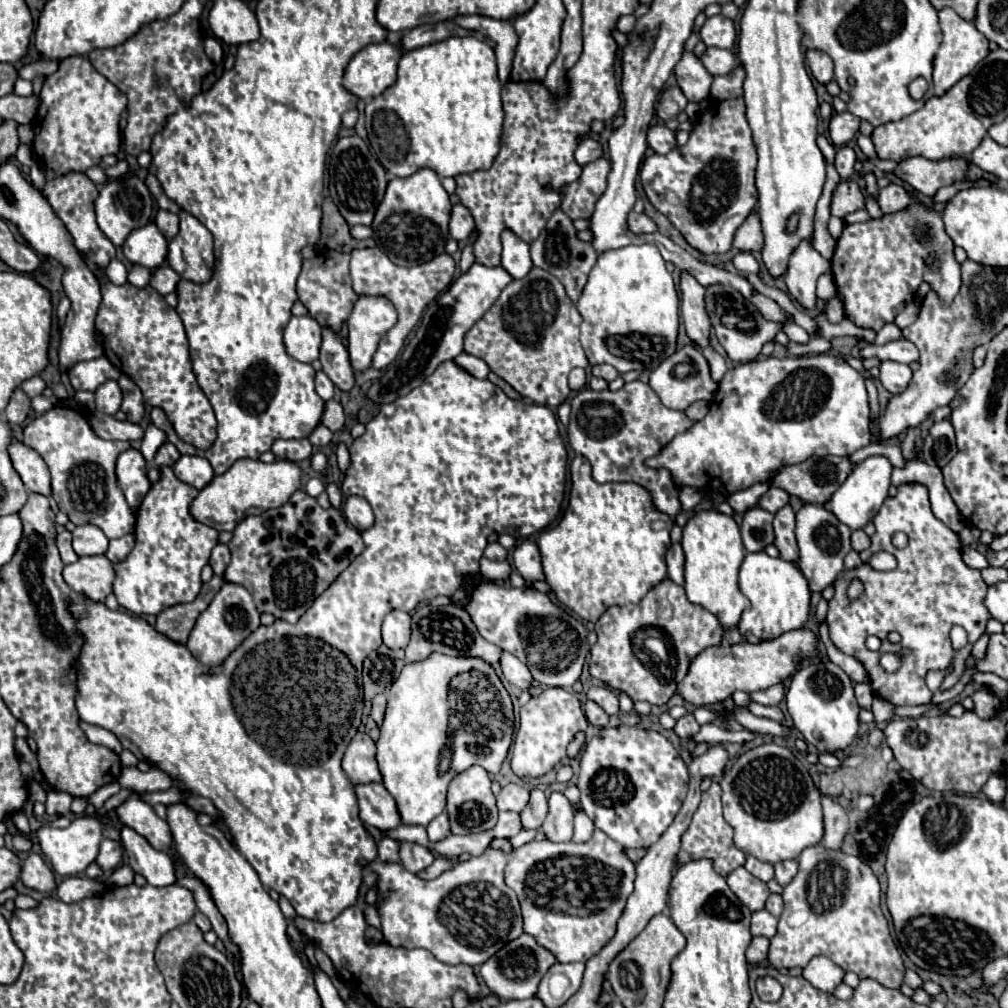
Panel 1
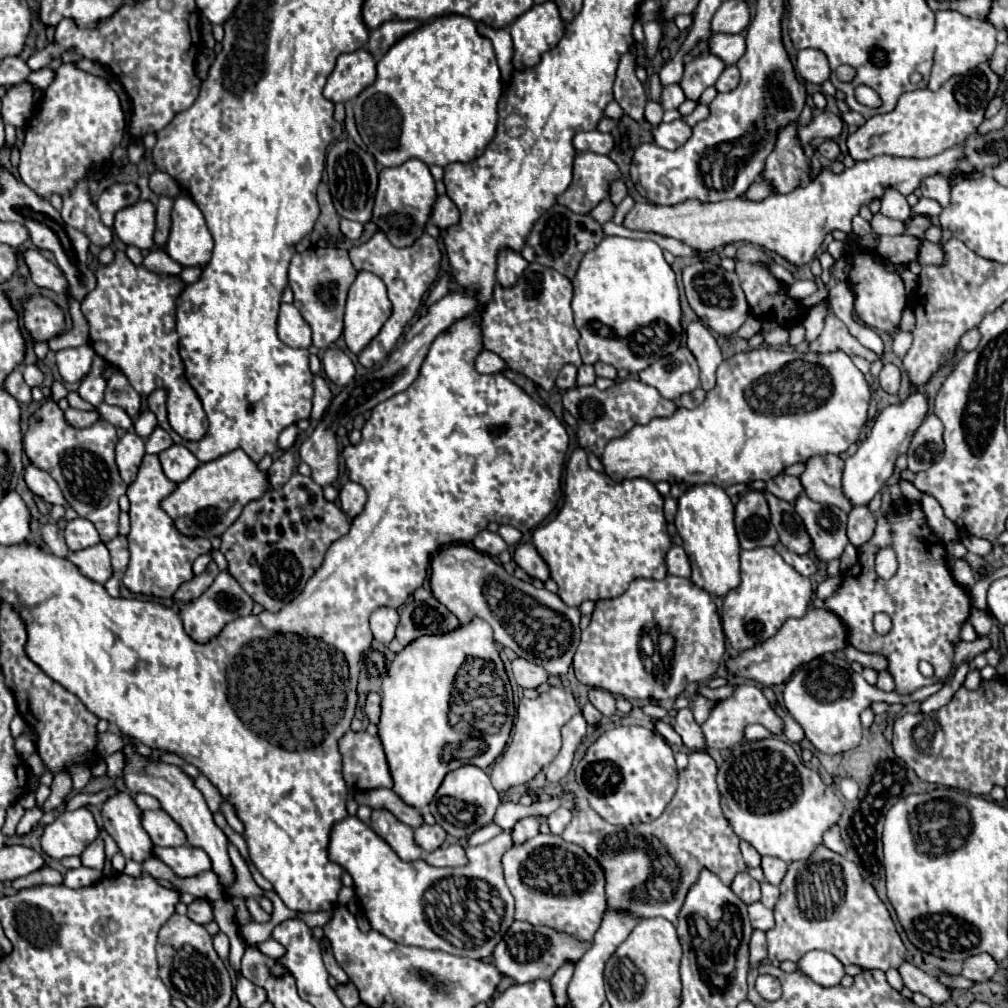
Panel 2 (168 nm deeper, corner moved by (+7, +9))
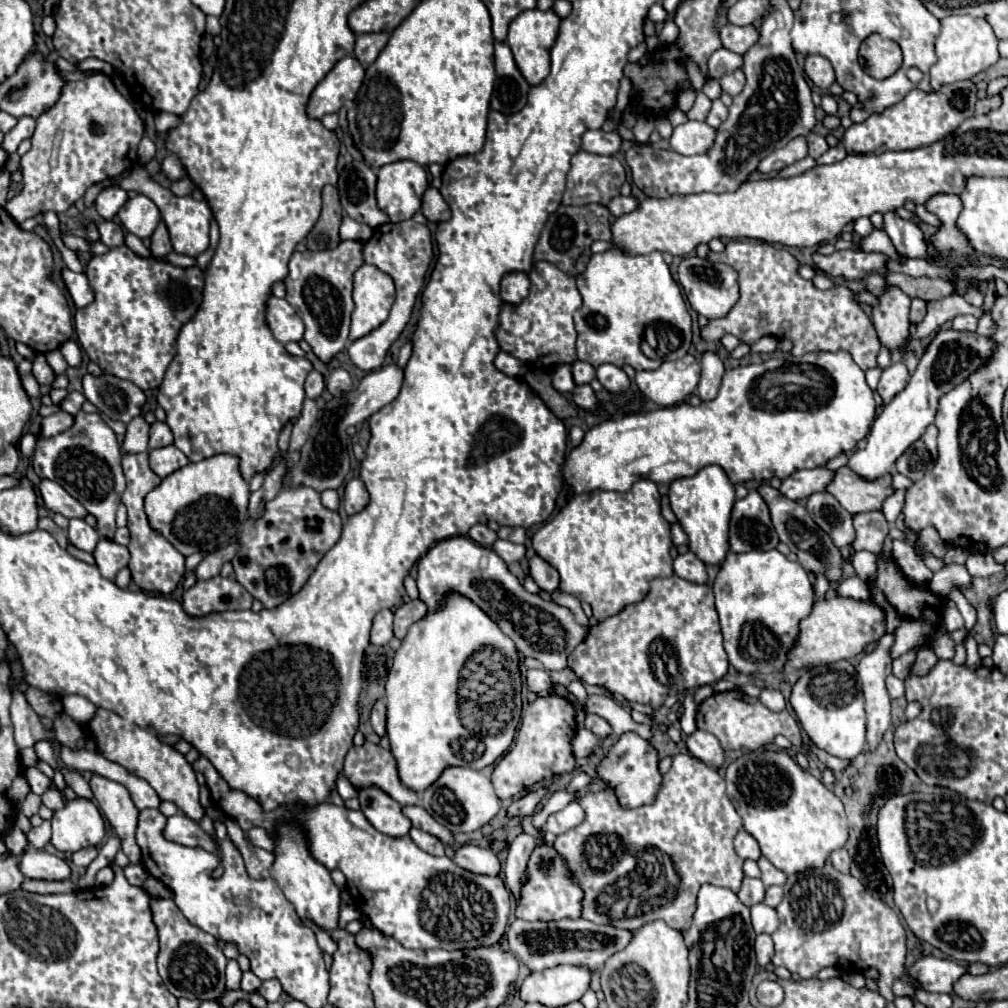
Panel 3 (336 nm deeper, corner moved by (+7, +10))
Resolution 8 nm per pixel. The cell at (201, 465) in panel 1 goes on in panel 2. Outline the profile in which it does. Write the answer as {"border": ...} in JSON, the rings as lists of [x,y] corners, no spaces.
{"border":[[[172,444],[170,448],[166,448],[164,452],[158,454],[160,458],[160,464],[162,464],[162,470],[164,474],[172,480],[172,482],[182,482],[186,480],[194,470],[196,466],[200,464],[198,458],[184,446],[178,446],[178,444]]]}

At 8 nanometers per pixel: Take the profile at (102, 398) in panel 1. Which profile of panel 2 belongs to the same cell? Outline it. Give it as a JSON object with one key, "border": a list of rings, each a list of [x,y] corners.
{"border":[[[96,356],[92,362],[90,374],[80,382],[80,388],[78,388],[80,398],[90,402],[92,406],[98,406],[104,400],[104,388],[106,388],[106,380],[102,378],[104,366],[106,366],[106,362],[100,356]]]}

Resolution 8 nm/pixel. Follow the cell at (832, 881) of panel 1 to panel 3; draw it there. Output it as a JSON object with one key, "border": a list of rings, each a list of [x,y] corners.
{"border":[[[828,859],[820,869],[806,869],[794,875],[788,875],[784,885],[784,899],[776,907],[780,917],[780,927],[772,933],[772,941],[776,953],[772,957],[772,965],[784,965],[788,971],[798,973],[802,979],[814,977],[824,967],[840,967],[844,971],[866,971],[868,967],[878,969],[878,991],[888,1001],[894,1001],[892,983],[904,975],[906,961],[906,931],[894,913],[882,899],[872,897],[866,887],[852,875],[840,873],[832,861]]]}

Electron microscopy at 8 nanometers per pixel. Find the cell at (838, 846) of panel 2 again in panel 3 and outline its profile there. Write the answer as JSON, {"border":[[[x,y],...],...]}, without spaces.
{"border":[[[836,849],[836,851],[830,855],[830,859],[832,859],[832,865],[834,865],[838,871],[844,871],[844,873],[850,871],[850,855],[848,855],[846,849]]]}

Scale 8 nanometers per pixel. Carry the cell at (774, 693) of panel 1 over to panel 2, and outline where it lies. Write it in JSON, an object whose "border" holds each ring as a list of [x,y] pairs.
{"border":[[[746,682],[746,684],[740,684],[730,698],[720,700],[720,702],[714,704],[708,720],[702,724],[702,732],[704,732],[706,740],[708,740],[708,748],[722,750],[722,748],[732,748],[734,744],[738,744],[744,738],[744,728],[748,724],[762,724],[764,728],[768,728],[776,736],[784,734],[784,722],[776,720],[776,718],[778,716],[772,710],[768,698],[762,694],[762,688],[758,688],[752,682]]]}

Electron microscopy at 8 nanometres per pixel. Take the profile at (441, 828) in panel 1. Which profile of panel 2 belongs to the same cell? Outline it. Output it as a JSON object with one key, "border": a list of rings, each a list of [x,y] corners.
{"border":[[[424,824],[424,826],[414,830],[414,840],[422,848],[422,852],[428,854],[428,852],[434,852],[436,848],[440,848],[444,844],[446,832],[438,824],[434,824],[434,826]]]}

